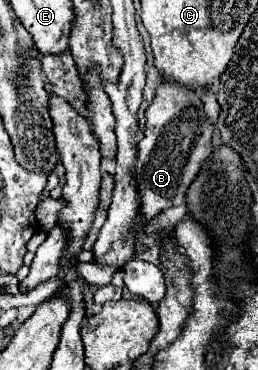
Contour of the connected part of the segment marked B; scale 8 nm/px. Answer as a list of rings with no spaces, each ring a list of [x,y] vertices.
[[[169,80],[157,88],[157,96],[145,116],[145,138],[137,144],[135,178],[141,196],[141,212],[145,218],[155,218],[169,206],[185,204],[185,190],[197,178],[209,152],[213,152],[213,126],[203,112],[201,98],[193,94],[193,90]]]

